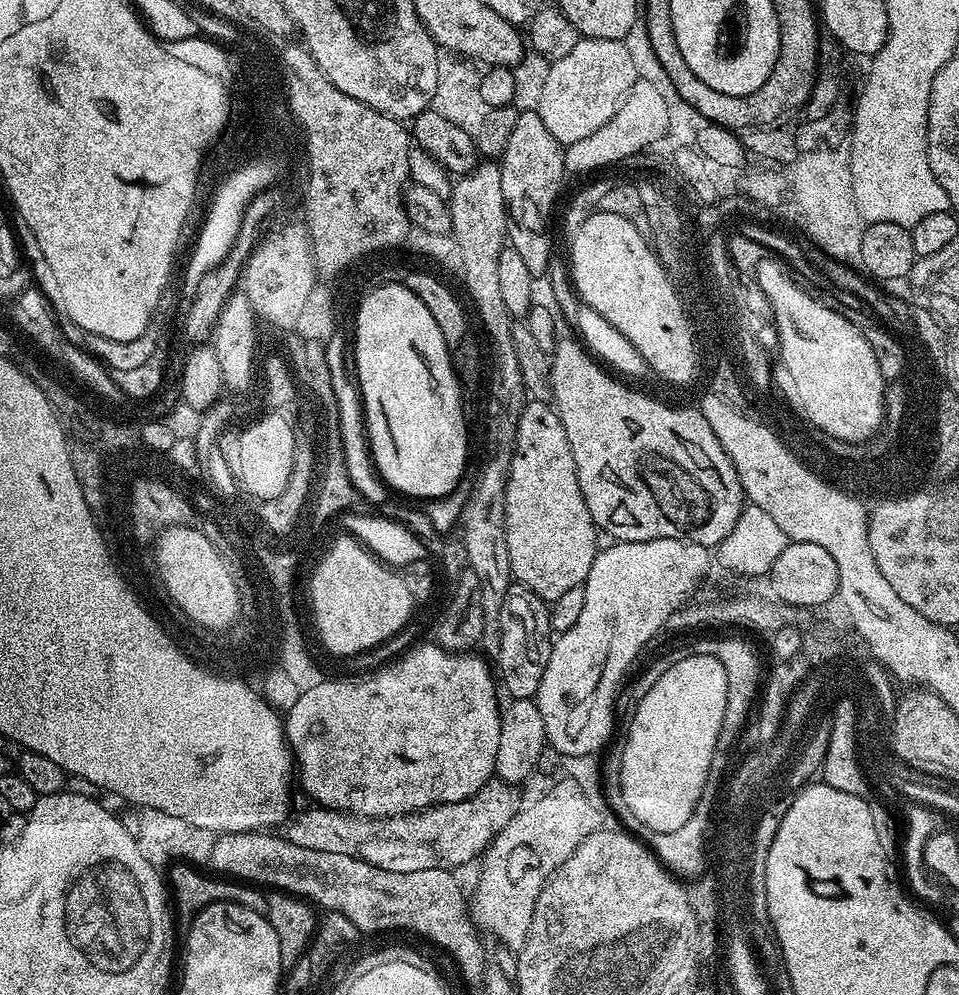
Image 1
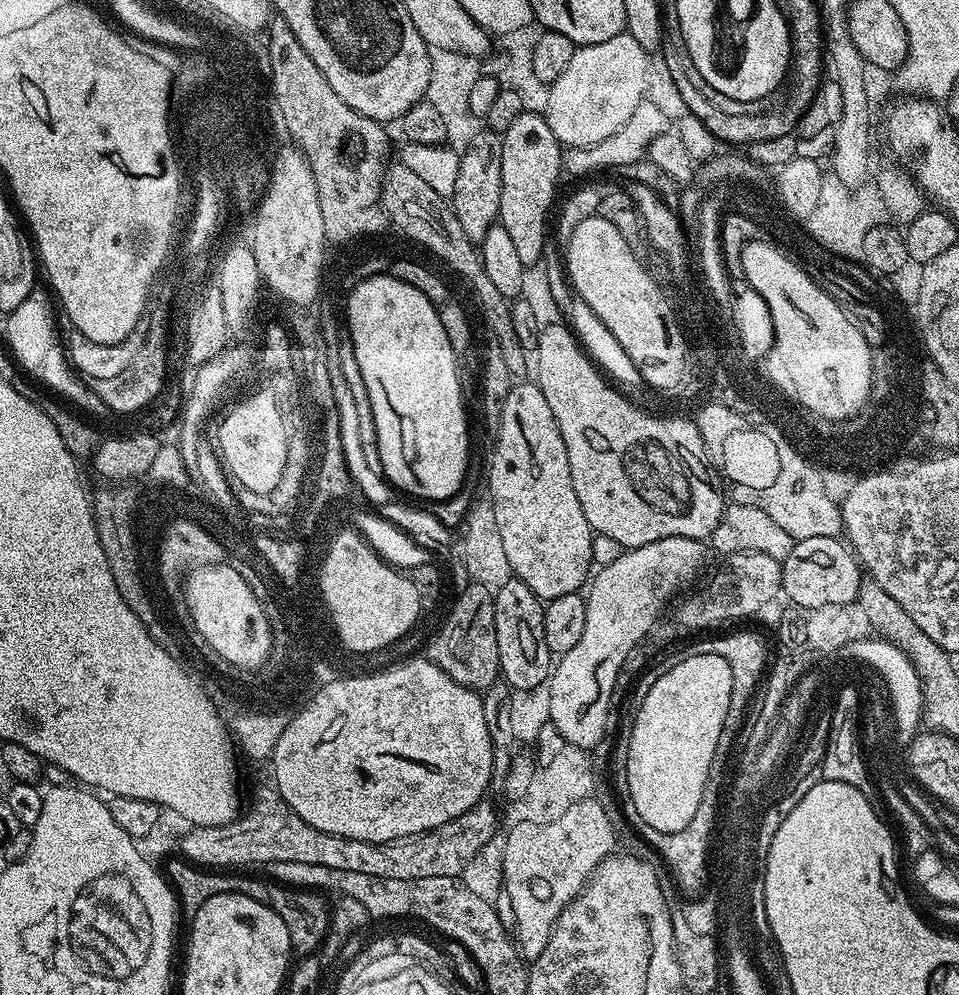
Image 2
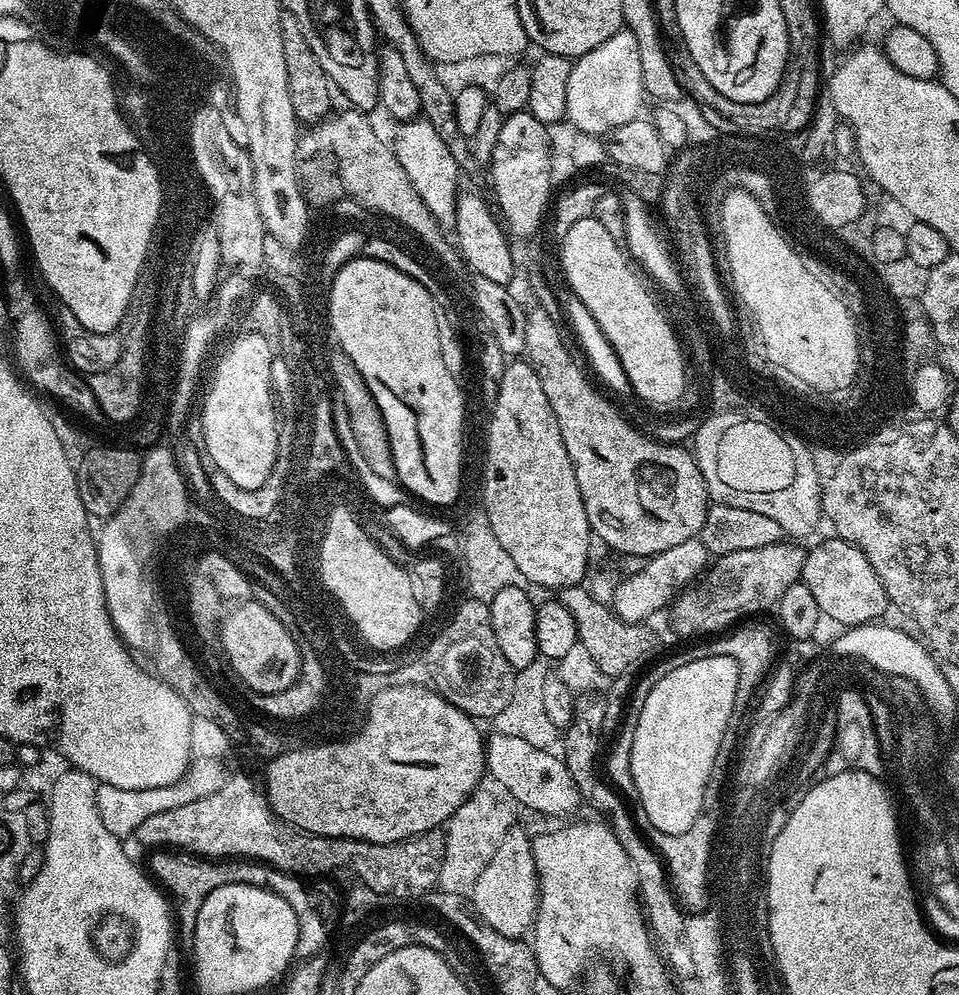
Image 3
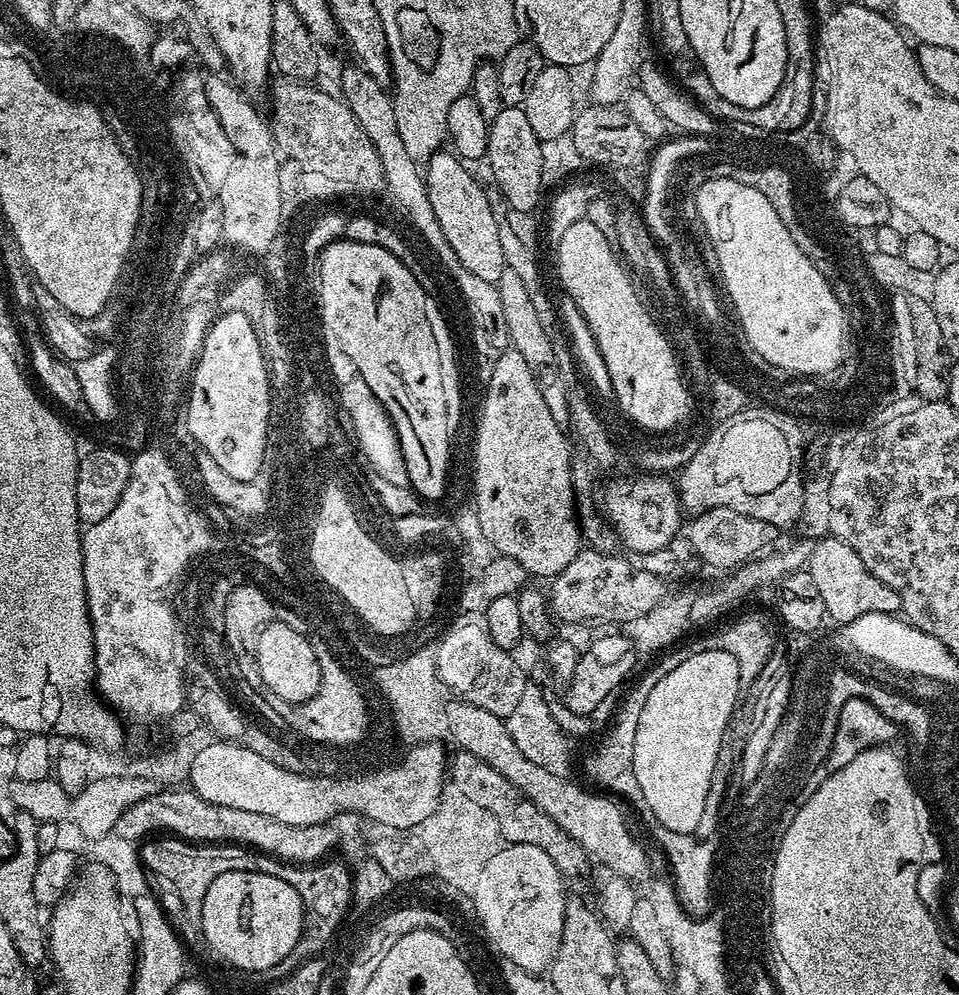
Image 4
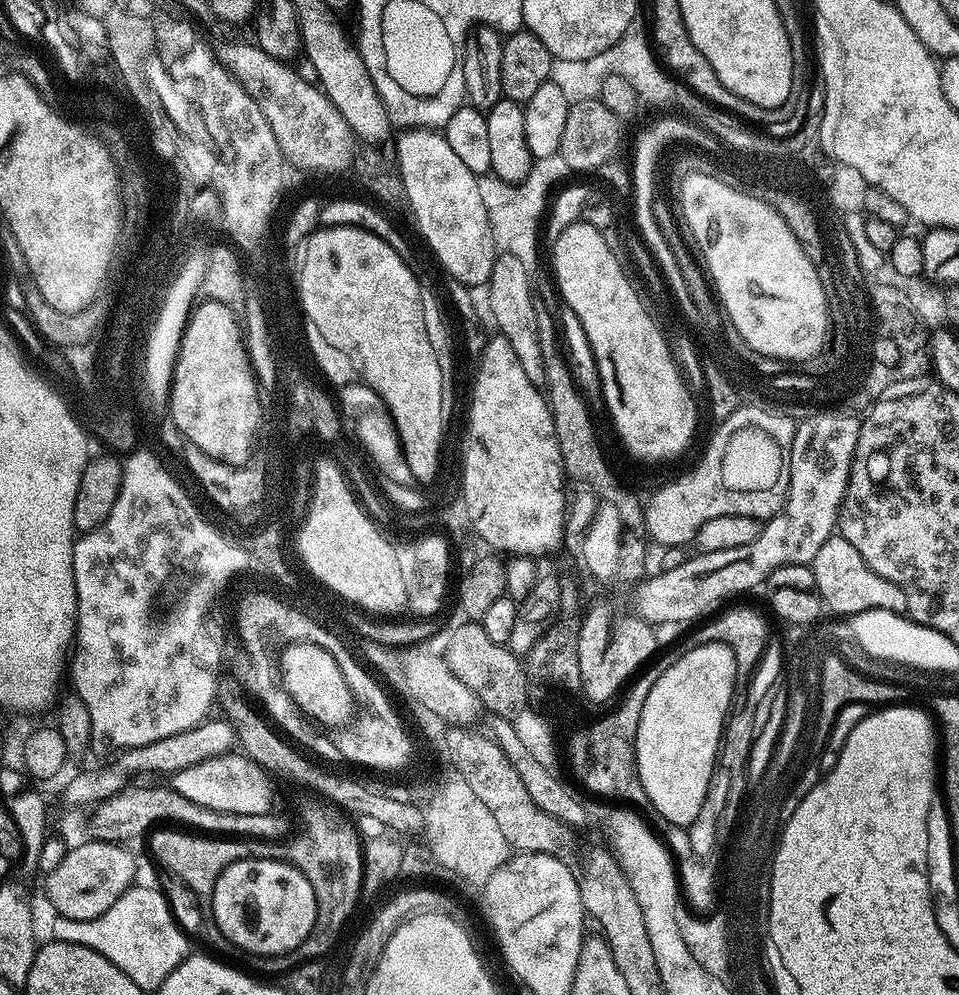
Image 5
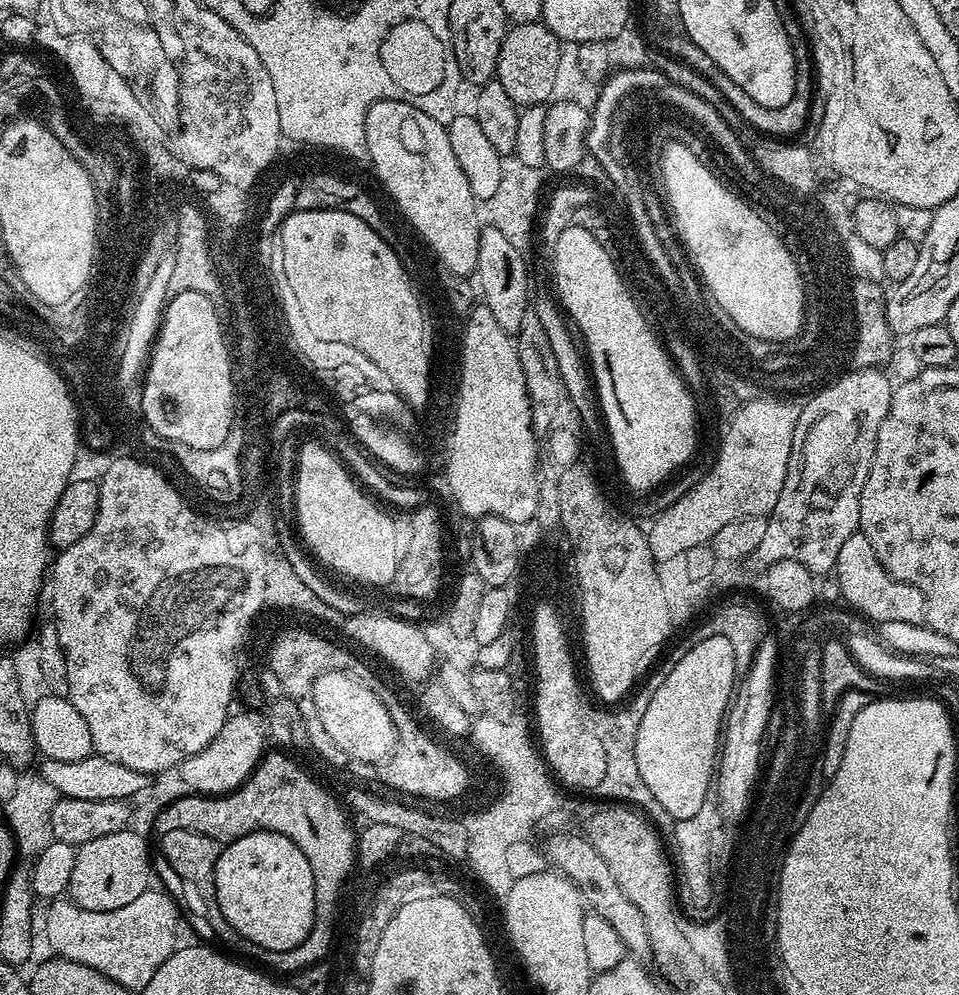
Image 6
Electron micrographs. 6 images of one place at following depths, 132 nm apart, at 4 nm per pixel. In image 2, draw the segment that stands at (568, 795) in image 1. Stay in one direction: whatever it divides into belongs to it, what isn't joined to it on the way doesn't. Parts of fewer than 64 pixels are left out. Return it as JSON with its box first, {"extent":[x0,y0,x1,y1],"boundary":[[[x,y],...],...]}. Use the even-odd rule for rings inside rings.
{"extent":[503,798,618,961],"boundary":[[[589,798],[576,801],[566,809],[560,817],[552,821],[540,824],[513,823],[508,837],[503,837],[504,846],[504,886],[503,895],[508,896],[507,907],[515,917],[519,917],[514,925],[514,936],[518,941],[520,955],[525,961],[536,960],[542,950],[546,950],[548,940],[552,936],[552,930],[556,926],[556,920],[564,912],[565,908],[576,899],[576,895],[588,882],[602,860],[613,855],[612,848],[618,844],[617,829],[612,829],[612,820],[608,812],[599,804],[598,799]]]}

